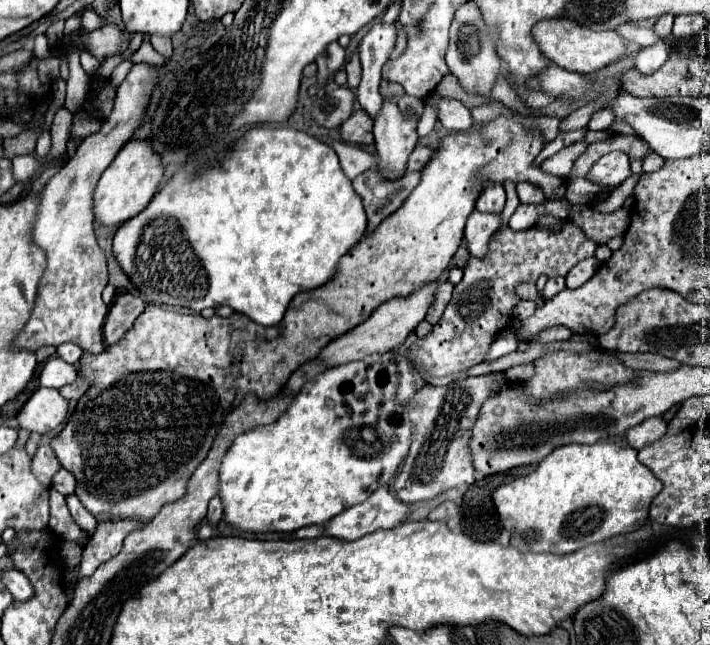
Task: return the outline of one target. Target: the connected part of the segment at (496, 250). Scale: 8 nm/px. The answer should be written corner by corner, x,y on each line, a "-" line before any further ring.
565,222
559,232
549,232
543,228
529,228
525,232
513,232
505,228
491,238
489,256
485,260
469,258
463,270
463,280
455,286
453,298
445,308
443,318
433,326
433,332
425,338
415,340
411,354
417,366
429,376
449,376
453,372
467,370
481,364
489,344
495,340
497,332
511,320
511,310
519,302
515,296
515,286
523,280
537,280
541,274
565,276
577,262
595,256
597,244
587,240
585,234
571,222

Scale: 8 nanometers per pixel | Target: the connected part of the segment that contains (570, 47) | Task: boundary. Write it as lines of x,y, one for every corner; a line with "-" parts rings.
557,18
557,20
541,20
533,28
533,36
541,48
541,52
557,66
577,72
577,74
593,74
627,54
627,40
611,30
611,32
595,32
587,26
579,26
571,18

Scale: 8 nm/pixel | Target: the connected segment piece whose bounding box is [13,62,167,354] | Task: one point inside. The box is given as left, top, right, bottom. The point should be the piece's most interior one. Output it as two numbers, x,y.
68,308

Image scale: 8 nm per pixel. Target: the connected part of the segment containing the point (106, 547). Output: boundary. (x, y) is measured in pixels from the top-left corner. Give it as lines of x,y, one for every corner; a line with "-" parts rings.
133,518
99,522
99,530
83,548
79,576
91,576
99,568
99,564
107,562
107,558
113,558
121,550
123,538
129,534
129,530
135,530
135,526
141,526
141,522

